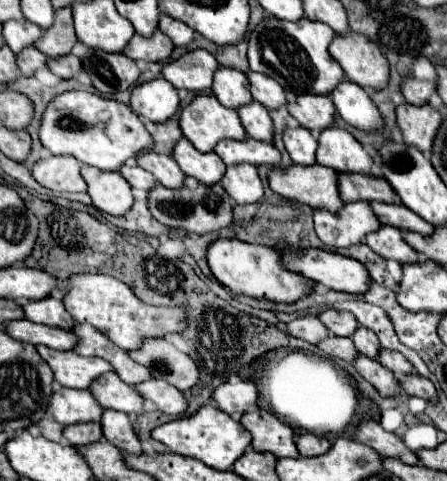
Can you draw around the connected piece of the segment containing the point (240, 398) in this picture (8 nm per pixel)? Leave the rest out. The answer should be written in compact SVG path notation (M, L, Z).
M251 381L221 383L213 389L213 401L217 407L229 415L241 415L257 401L257 387Z

